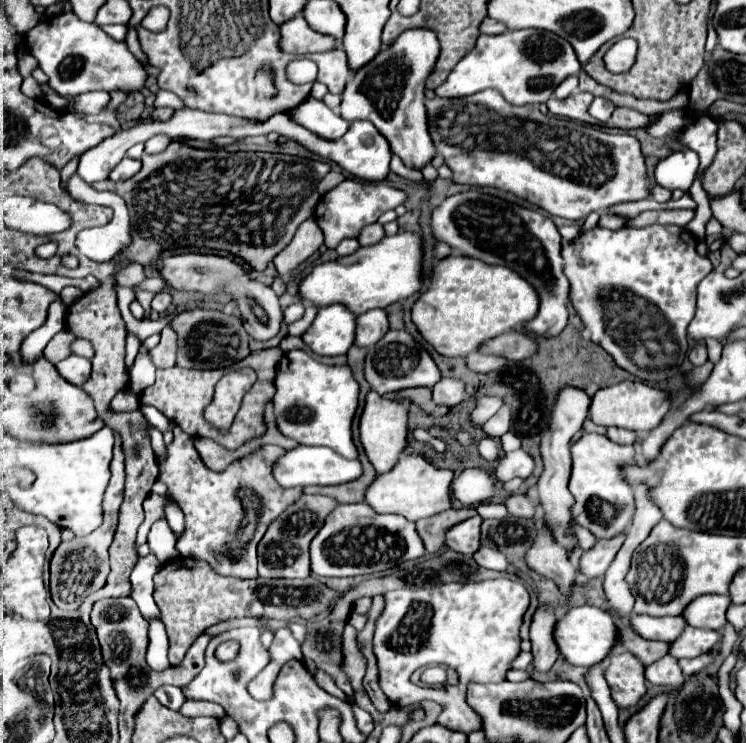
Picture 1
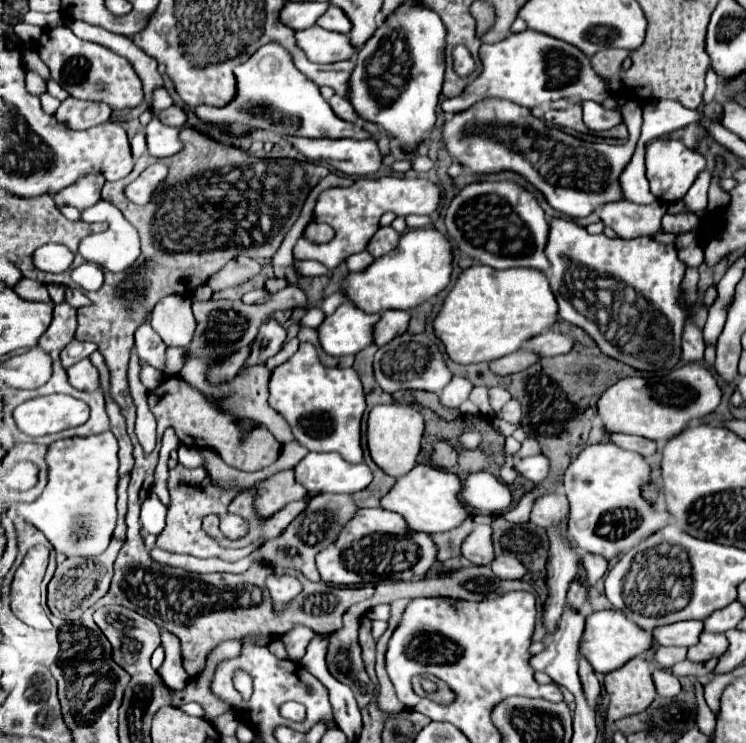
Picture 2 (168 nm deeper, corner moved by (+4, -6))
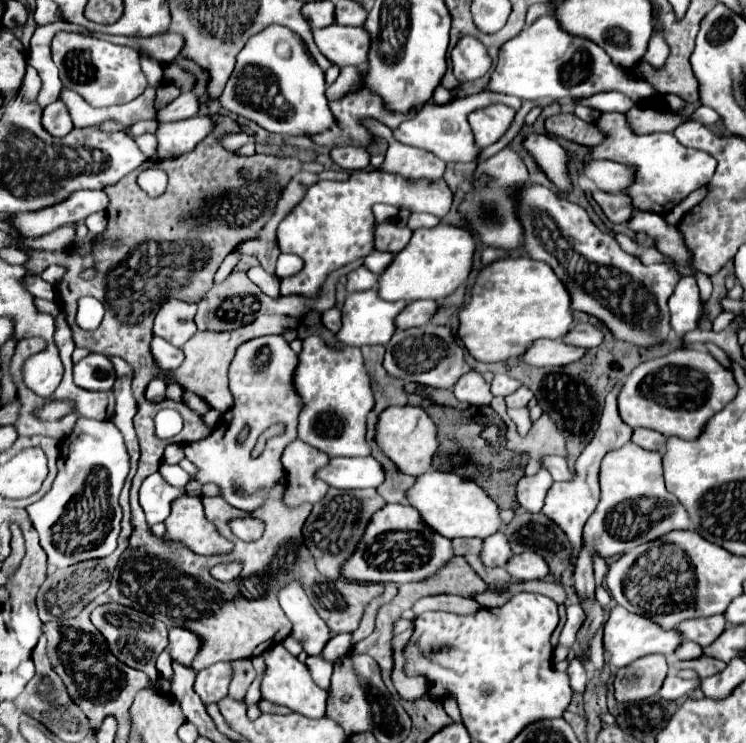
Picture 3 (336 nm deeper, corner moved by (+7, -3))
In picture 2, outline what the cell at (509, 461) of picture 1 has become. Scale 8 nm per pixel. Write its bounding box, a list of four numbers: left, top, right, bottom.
[515,454,549,482]

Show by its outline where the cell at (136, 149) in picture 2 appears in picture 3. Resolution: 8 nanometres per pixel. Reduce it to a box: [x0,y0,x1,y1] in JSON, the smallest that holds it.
[136,133,158,157]

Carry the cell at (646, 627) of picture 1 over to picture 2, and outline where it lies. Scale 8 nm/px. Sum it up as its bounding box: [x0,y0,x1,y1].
[651,620,703,646]

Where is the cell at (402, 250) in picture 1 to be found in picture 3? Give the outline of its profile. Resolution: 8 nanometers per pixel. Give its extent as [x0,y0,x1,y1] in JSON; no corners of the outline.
[378,225,476,301]

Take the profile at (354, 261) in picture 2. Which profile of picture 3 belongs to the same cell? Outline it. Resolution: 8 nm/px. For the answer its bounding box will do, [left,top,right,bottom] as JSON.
[364,251,394,273]

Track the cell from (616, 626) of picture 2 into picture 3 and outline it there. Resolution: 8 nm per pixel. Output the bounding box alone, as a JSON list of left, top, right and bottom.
[604,607,684,669]

